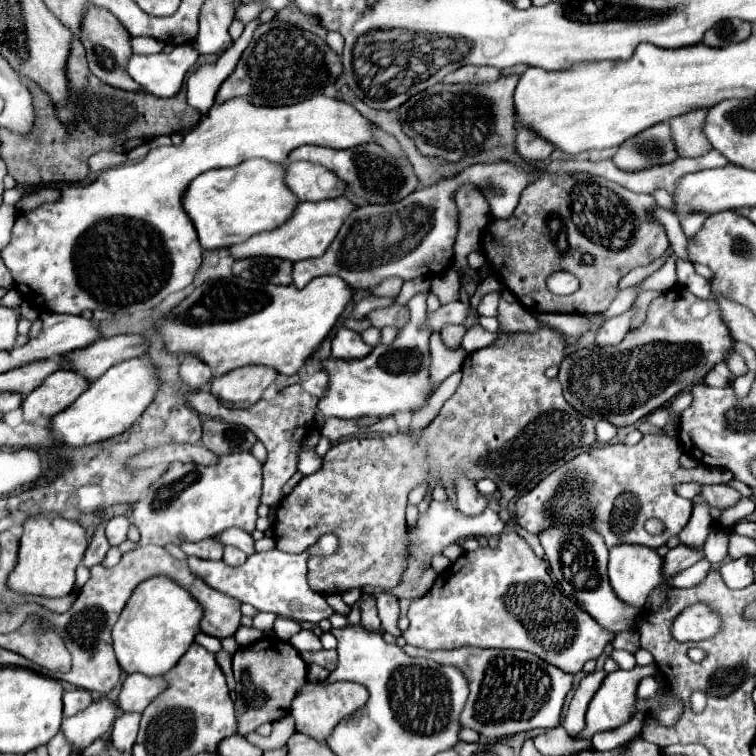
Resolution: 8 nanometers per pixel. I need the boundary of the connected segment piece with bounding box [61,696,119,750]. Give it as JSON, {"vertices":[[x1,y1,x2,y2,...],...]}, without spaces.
{"vertices":[[103,696,103,698,95,700,91,706,87,706,83,712,77,712,75,716,65,718,61,728,75,750,87,748,97,738,101,738,109,732,109,728,113,726,117,716,119,716,117,702]]}

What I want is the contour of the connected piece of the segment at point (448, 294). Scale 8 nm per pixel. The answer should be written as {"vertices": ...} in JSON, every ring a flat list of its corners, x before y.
{"vertices":[[451,268,445,270,443,274,433,278,431,292,437,294,441,304,447,304,451,300,459,300,459,276]]}

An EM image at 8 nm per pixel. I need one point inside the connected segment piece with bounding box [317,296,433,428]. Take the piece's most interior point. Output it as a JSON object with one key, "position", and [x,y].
{"position":[389,380]}

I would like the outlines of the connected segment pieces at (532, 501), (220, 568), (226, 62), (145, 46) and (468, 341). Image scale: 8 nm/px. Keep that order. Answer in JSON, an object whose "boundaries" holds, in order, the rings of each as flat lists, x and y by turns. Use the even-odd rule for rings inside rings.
{"boundaries":[[[655,434,643,436,635,446,625,446,625,444,593,446,589,452,583,452,583,454,575,456,571,462,567,462,561,468,557,468,555,472,551,472,531,492,523,494,517,500,517,506,515,506,515,520,521,528,525,528,533,534,539,534,543,528,547,528,551,524,559,524,559,522,563,522,563,524,571,524,571,522,591,524,601,532,601,536,605,538,605,544,609,548,615,546,615,544,621,544,621,542,647,544,651,548,659,548,671,536,677,536,681,532,681,528,689,522,689,516,691,516,691,506,693,504,689,500,681,498,675,492,675,486,679,486,683,482,717,484,717,482,729,482,733,478,733,474,727,468,705,466,705,464,698,465,693,470,681,468,679,456,681,456,681,444,679,444,677,438,655,436],[649,518,661,520,665,530,657,536,649,534,643,528,645,520,649,520]],[[331,533,323,535,315,546,312,546,305,554,283,554,281,550,261,552,247,558,245,564,239,568,231,568,229,564,223,564,223,560,211,562,211,560,199,560,195,556,189,556,187,562,191,570,205,580,211,588,227,592,229,596,237,598,239,602,249,602,257,610,263,612,275,612,285,618,293,618,297,622,321,622,335,614,335,610,325,602,325,598,309,588,307,580,307,561,311,555,330,556,338,548,338,538]],[[259,18,251,20,245,26,241,38,237,42,233,42,233,46,229,50,225,50,225,54,221,54,215,64,203,64,199,70,195,70,189,76,189,80,187,80,187,104,191,104,193,108,197,108,203,114,209,112,209,108,215,104,215,94,217,94,219,86,237,66,241,52,251,42,251,36,259,24,261,24]],[[131,38,131,48,135,54,157,54,163,50,163,42,155,38]],[[475,324,475,326,471,326,471,328,467,330,467,334,463,336,463,344,461,344,461,346,463,346,467,352,475,352,475,350,479,350,479,348,485,348,485,346,493,344,497,338,499,338,499,332,497,332,497,334,491,334,491,332,487,332,487,330,483,330,479,324]]]}

